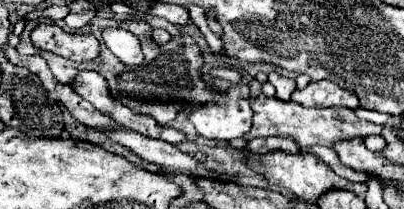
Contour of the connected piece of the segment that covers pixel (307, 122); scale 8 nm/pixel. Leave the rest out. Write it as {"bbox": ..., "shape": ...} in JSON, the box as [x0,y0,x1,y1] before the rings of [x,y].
{"bbox":[244,95,383,147],"shape":[[[259,95],[253,99],[251,109],[255,111],[253,115],[253,127],[251,131],[244,135],[245,141],[251,141],[255,137],[291,137],[299,147],[313,147],[313,145],[327,145],[333,147],[337,141],[351,141],[351,139],[365,139],[367,135],[381,135],[383,125],[375,125],[369,121],[363,121],[355,115],[353,109],[347,107],[331,107],[331,109],[321,109],[321,107],[303,107],[295,101],[281,101],[277,97],[265,97]]]}

